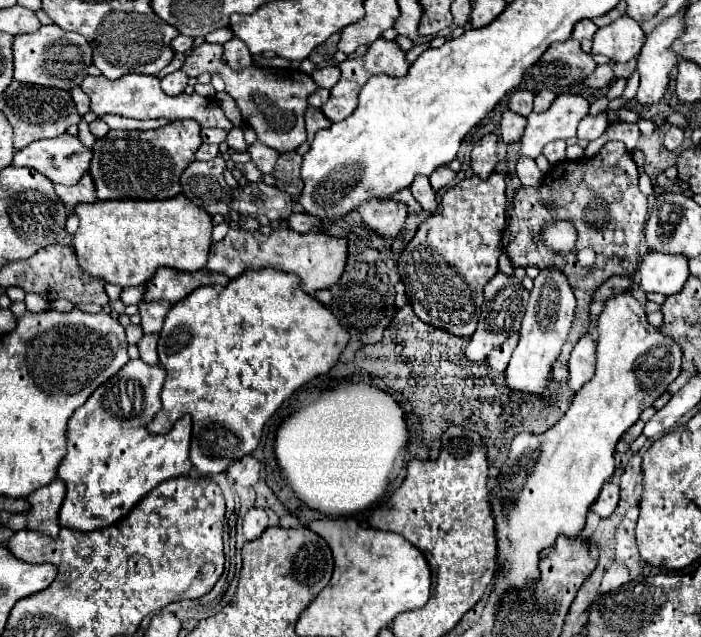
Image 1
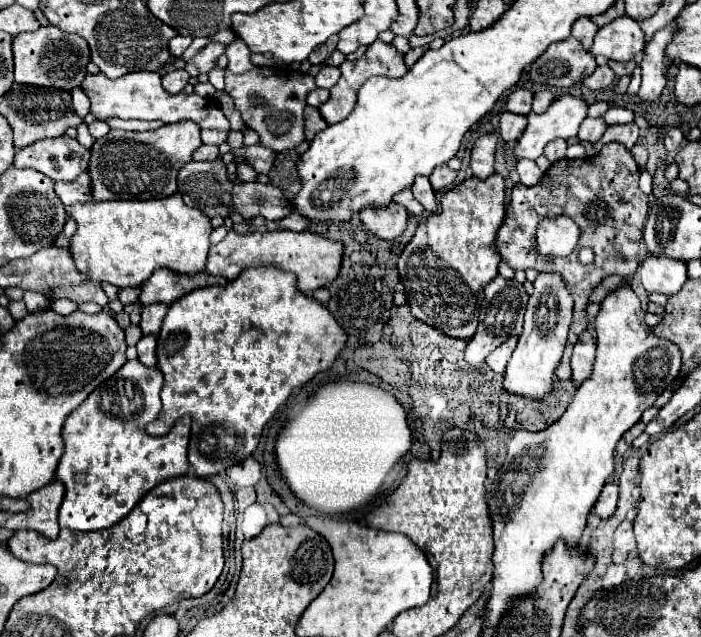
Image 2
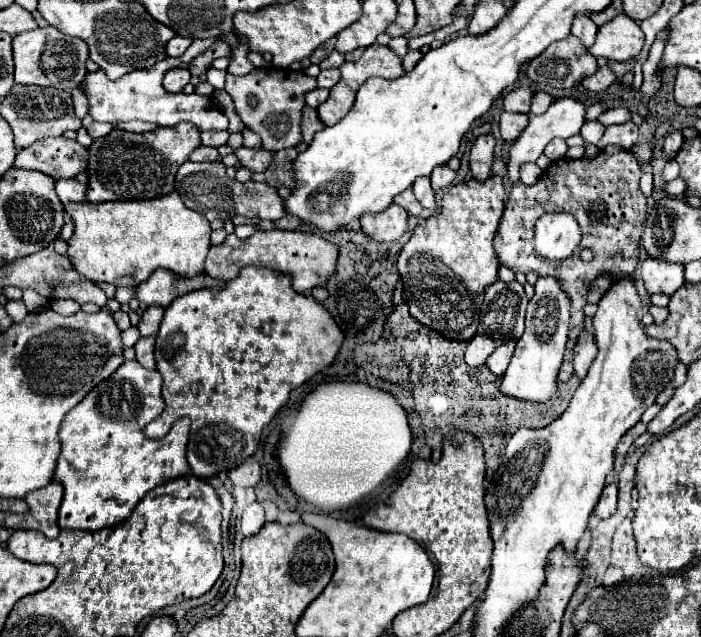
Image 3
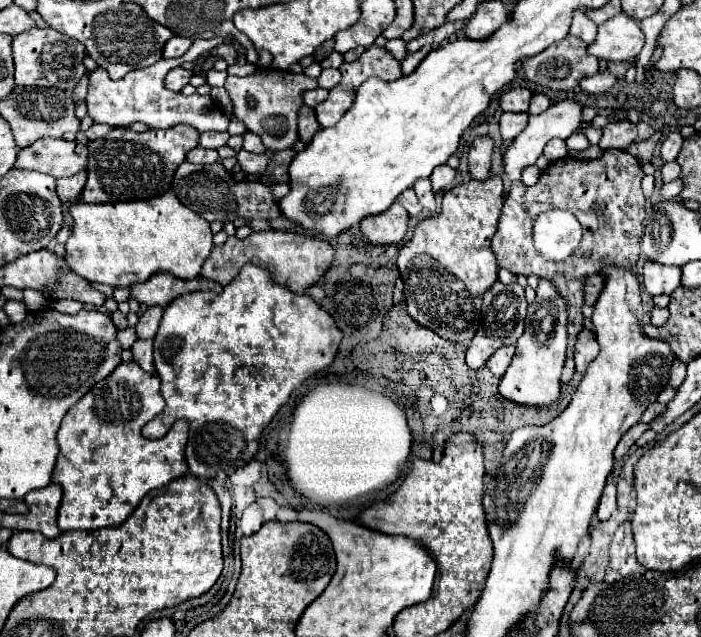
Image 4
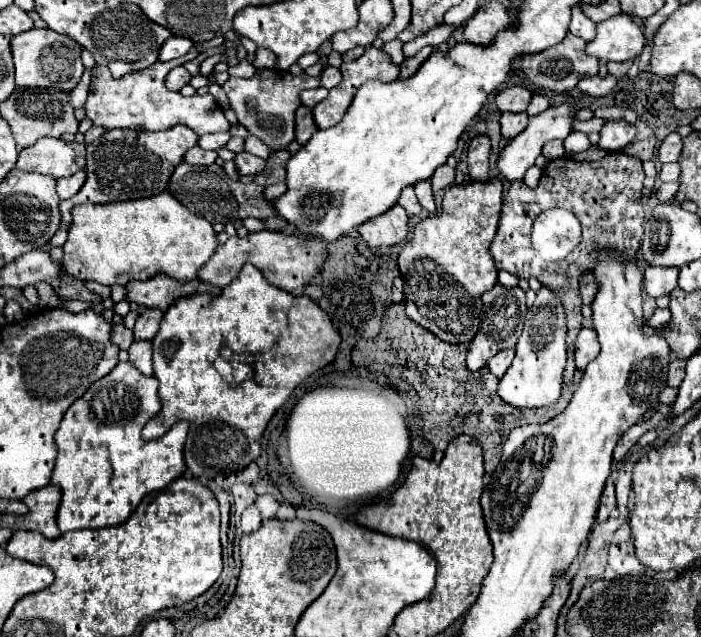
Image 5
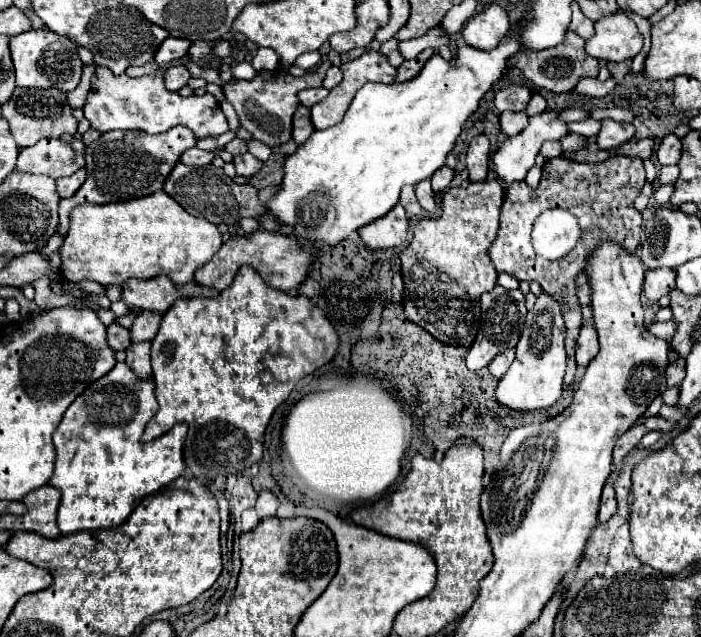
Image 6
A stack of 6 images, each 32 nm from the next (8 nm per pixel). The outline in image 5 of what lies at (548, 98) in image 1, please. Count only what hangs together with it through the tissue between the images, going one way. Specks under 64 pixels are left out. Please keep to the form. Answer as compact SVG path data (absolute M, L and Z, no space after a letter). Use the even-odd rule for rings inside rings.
M534 94L526 112L528 112L528 116L536 116L536 114L544 112L548 106L550 106L550 102L548 102L546 96L542 96L542 94Z

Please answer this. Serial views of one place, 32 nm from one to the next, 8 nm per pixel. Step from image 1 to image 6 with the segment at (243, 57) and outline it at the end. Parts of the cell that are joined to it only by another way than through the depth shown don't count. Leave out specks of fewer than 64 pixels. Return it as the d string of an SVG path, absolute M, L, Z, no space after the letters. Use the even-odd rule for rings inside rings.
M238 62L236 66L230 68L234 78L242 78L242 80L252 80L252 76L256 76L256 70L252 68L250 62Z

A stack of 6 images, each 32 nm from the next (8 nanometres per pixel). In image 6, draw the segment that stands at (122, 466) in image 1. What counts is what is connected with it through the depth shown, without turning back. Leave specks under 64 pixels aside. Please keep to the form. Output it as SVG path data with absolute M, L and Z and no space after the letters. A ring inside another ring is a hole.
M116 364L108 376L90 384L66 410L54 432L56 468L48 482L62 492L58 508L62 534L120 526L144 496L162 490L186 468L182 446L188 424L178 422L164 436L146 444L140 442L146 422L158 412L154 390L152 378L138 378L128 364Z

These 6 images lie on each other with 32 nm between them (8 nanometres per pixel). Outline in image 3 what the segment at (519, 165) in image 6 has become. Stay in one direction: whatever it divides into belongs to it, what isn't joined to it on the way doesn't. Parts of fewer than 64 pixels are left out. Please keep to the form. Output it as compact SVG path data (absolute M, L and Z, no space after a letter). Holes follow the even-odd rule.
M560 98L560 100L554 100L550 104L550 108L536 116L536 114L528 114L530 116L530 122L526 126L526 130L520 134L520 138L514 142L514 146L510 148L510 164L508 164L508 178L512 182L518 182L520 180L520 174L518 174L518 166L522 162L536 162L538 156L542 156L546 144L554 138L570 138L574 134L580 132L582 124L584 124L584 112L586 112L586 106L580 102L580 100L574 100L574 98Z

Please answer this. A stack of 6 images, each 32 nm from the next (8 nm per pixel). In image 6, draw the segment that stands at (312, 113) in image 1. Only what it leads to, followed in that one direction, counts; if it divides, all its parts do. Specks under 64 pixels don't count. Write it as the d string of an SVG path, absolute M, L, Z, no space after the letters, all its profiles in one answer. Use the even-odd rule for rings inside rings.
M298 106L296 112L294 112L294 132L292 132L292 140L300 146L300 144L304 144L310 138L312 132L314 132L314 126L312 126L312 120L310 120L310 108Z

